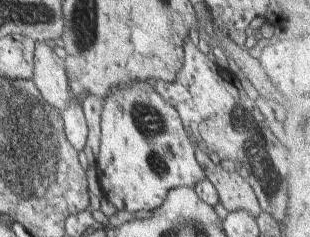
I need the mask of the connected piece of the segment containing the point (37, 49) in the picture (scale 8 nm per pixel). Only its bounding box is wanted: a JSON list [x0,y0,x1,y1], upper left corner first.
[33,42,73,110]

